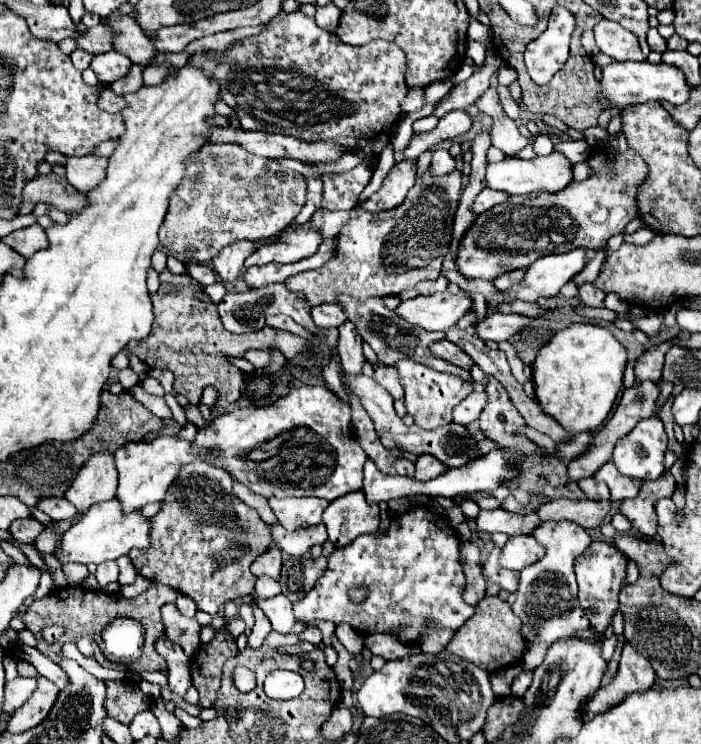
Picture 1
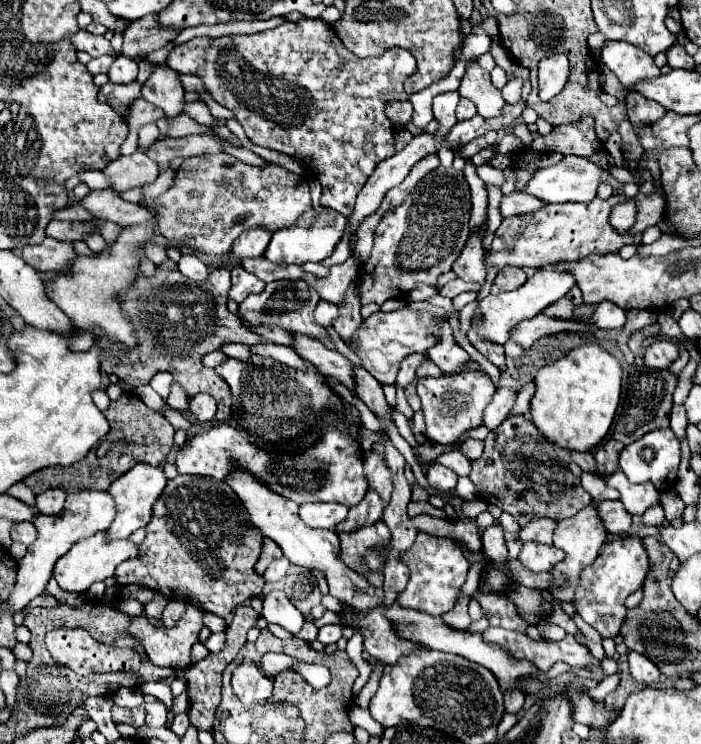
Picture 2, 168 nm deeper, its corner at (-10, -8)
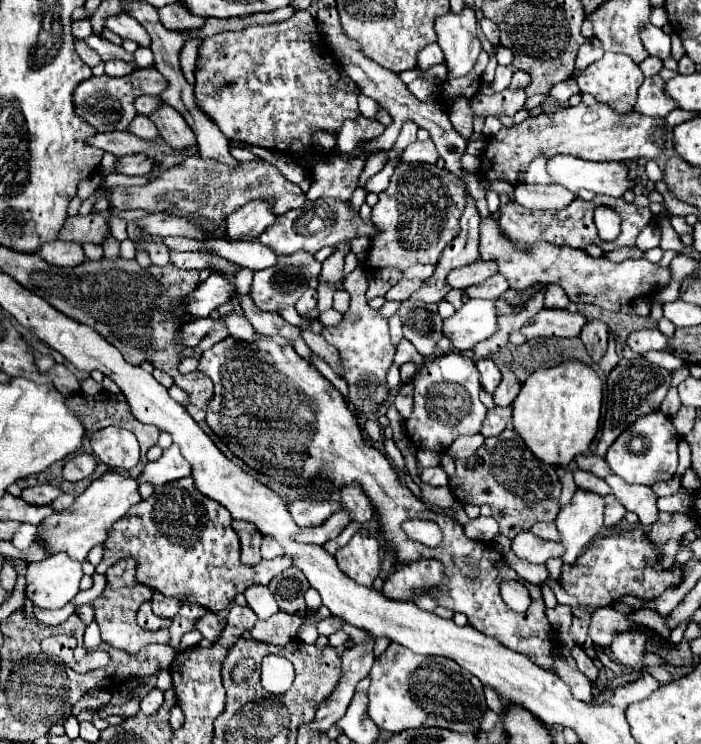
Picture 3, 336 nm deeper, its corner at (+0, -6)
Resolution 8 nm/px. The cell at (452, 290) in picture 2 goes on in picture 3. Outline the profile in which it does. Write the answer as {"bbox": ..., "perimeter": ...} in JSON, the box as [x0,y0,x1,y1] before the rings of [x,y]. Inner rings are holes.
{"bbox":[446,259,498,289],"perimeter":[[[478,259],[478,261],[472,263],[472,265],[464,265],[464,267],[460,267],[460,269],[452,269],[452,271],[448,273],[446,283],[448,283],[452,289],[466,289],[466,287],[478,285],[478,283],[482,283],[484,279],[492,277],[496,271],[498,271],[496,263]]]}

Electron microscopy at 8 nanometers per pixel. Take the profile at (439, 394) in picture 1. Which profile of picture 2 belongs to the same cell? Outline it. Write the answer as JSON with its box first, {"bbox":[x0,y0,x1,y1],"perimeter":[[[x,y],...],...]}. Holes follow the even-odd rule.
{"bbox":[418,369,496,445],"perimeter":[[[480,369],[450,373],[446,377],[424,377],[418,381],[418,395],[426,417],[426,439],[440,445],[456,443],[466,431],[482,425],[482,413],[490,405],[496,387]]]}

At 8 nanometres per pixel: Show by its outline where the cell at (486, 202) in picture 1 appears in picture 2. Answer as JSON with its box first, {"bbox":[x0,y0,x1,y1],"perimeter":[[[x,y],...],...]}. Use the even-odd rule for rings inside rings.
{"bbox":[502,193,546,217],"perimeter":[[[510,193],[506,197],[502,197],[502,217],[512,217],[512,215],[524,215],[524,213],[532,213],[538,211],[546,205],[546,201],[540,201],[538,197],[530,195],[530,193]]]}

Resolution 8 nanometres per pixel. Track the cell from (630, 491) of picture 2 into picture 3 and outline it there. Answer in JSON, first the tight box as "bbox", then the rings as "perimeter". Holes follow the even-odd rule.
{"bbox":[604,475,658,525],"perimeter":[[[610,475],[604,479],[610,487],[614,497],[626,507],[626,511],[632,511],[640,517],[642,525],[652,525],[658,519],[658,509],[656,509],[656,495],[650,487],[646,485],[630,485],[624,483],[618,475]]]}

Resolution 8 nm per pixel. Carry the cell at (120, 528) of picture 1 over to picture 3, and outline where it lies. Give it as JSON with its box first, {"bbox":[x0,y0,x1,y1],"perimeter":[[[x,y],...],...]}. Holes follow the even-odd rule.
{"bbox":[26,553,82,609],"perimeter":[[[56,553],[44,561],[28,565],[26,593],[36,607],[60,609],[78,593],[82,575],[82,561]]]}

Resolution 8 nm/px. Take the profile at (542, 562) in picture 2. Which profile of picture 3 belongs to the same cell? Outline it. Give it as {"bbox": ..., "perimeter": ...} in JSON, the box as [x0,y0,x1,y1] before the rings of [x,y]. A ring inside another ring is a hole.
{"bbox":[512,531,564,565],"perimeter":[[[522,531],[512,539],[512,551],[530,563],[538,563],[544,565],[548,559],[552,557],[562,557],[564,555],[564,547],[560,543],[554,541],[544,541],[540,537],[536,537],[532,531]]]}

